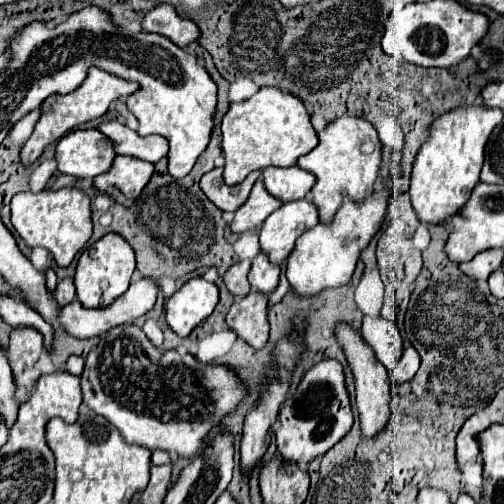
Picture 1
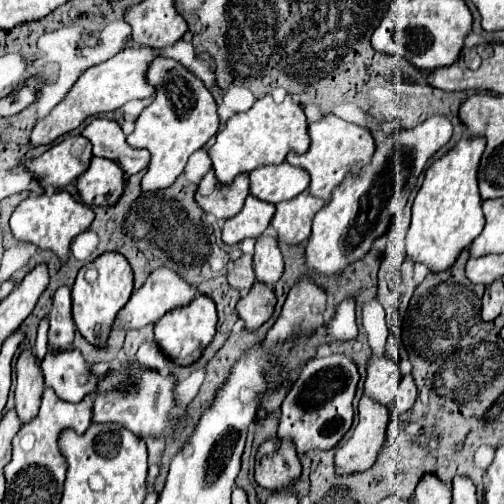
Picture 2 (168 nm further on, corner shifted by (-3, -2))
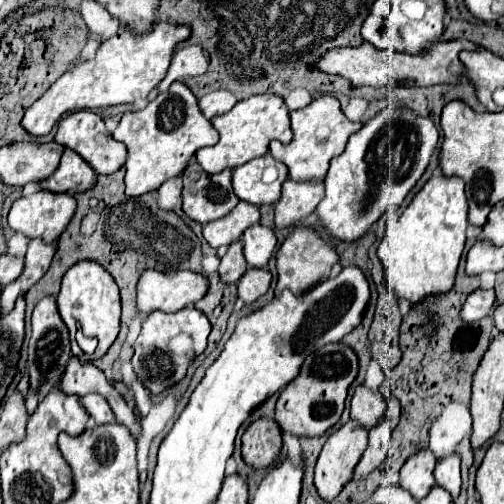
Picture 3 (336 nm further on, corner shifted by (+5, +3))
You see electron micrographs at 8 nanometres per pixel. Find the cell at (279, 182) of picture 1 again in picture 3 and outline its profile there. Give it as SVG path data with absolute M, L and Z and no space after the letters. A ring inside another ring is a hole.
M266 155L236 167L232 175L232 185L234 193L242 201L264 205L264 203L276 203L280 199L280 189L286 179L288 169L284 167L284 163Z

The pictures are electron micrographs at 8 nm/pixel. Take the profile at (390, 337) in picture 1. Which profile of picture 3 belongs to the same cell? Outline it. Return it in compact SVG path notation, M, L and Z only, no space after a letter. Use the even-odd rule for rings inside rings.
M364 383L356 387L356 391L352 395L350 417L360 421L362 427L366 427L366 429L374 427L380 421L380 417L384 415L384 409L386 409L386 399L380 389L370 389Z

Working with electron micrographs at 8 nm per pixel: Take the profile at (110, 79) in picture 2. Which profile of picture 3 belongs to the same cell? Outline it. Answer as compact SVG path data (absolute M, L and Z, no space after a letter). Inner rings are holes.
M158 21L156 27L148 35L142 35L142 37L136 37L128 29L120 27L114 37L106 39L100 45L94 59L68 69L26 111L22 119L22 127L34 137L48 135L52 127L66 113L72 113L78 109L98 109L98 107L110 107L110 105L120 105L120 103L132 103L136 99L148 97L148 93L164 79L172 53L174 53L174 45L188 39L188 35L190 35L190 27L170 25L164 21Z

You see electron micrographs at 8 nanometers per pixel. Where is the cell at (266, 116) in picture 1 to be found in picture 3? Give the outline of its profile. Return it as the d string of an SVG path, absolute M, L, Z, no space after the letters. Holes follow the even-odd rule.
M264 93L264 95L254 95L250 99L244 99L234 105L232 111L218 115L212 119L212 125L220 133L220 141L212 147L196 151L196 159L200 167L206 173L220 173L224 169L236 169L238 165L244 165L256 157L262 157L268 153L268 145L272 139L278 139L282 143L292 141L292 129L290 129L290 115L288 107L282 97Z

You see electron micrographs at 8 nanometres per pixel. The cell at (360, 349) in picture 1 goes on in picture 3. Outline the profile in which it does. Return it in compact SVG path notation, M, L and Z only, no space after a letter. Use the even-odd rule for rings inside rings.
M352 421L328 437L314 473L314 485L322 499L332 501L352 479L352 471L360 461L364 447L368 447L368 431L360 431Z

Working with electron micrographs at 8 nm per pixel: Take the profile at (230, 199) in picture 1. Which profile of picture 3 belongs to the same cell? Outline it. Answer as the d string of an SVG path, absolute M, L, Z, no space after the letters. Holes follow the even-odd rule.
M190 163L184 169L182 179L182 209L188 217L202 225L228 215L240 201L232 191L232 169L208 175L198 163Z

